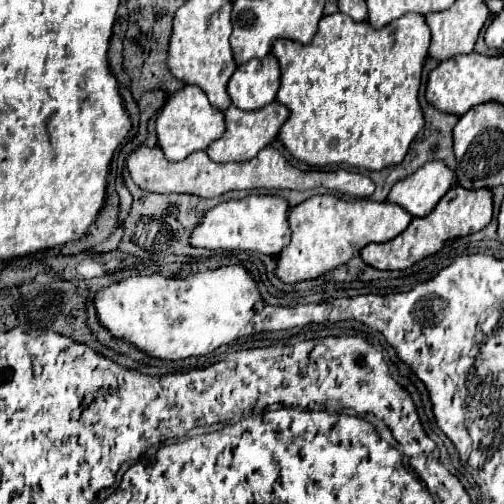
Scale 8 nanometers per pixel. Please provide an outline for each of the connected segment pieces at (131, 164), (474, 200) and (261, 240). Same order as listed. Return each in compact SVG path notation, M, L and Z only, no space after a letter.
M138 147L126 159L132 181L150 193L192 193L198 197L218 197L232 189L314 189L326 187L334 191L348 193L350 197L370 197L374 191L374 181L360 173L338 171L302 171L286 163L284 155L274 147L264 147L254 159L244 163L214 163L208 159L206 151L194 151L184 161L168 161L160 147Z
M456 185L444 195L444 199L440 199L440 203L434 207L432 213L428 213L426 217L414 217L412 223L406 227L406 231L402 231L392 241L372 243L372 245L364 247L364 251L360 251L360 257L364 263L368 263L374 269L382 269L382 271L408 269L416 261L438 253L438 249L442 249L448 241L484 229L490 223L490 219L492 219L492 193L490 193L490 189L470 191L470 189Z
M248 195L246 199L230 199L212 207L204 219L192 229L192 247L204 249L244 249L276 257L290 243L288 205L276 195Z

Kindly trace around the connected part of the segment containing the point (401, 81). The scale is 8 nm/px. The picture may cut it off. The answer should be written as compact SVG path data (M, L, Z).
M344 13L324 15L312 43L302 45L288 39L272 43L272 55L280 63L280 89L276 101L288 107L290 117L280 127L280 141L290 155L308 165L354 165L382 171L402 163L412 139L424 127L424 115L418 105L420 73L428 57L430 27L424 15L407 13L384 29L374 29L368 21L354 21Z

